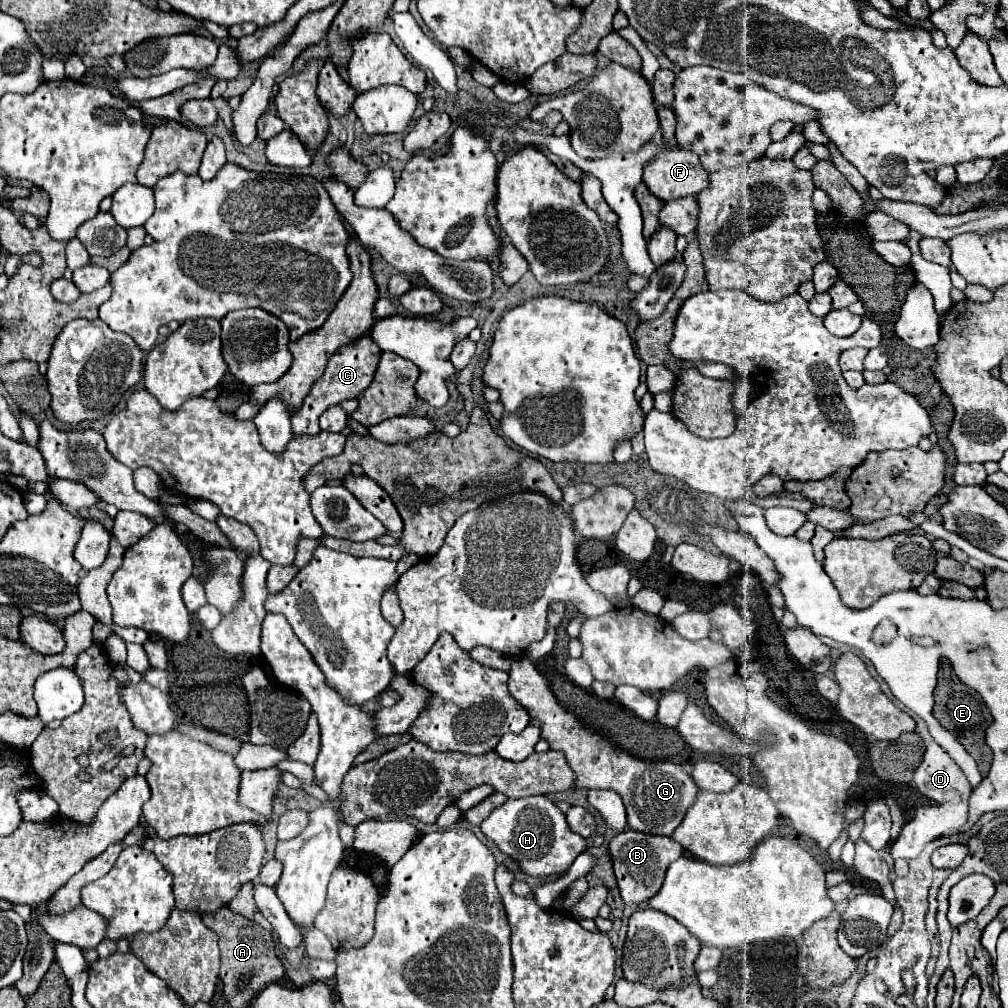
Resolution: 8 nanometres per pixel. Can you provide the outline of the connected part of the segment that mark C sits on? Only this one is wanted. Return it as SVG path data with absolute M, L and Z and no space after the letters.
M361 336L361 338L353 340L351 344L339 348L333 354L333 358L329 360L329 364L325 368L325 374L313 384L313 388L307 394L307 398L303 400L301 408L291 414L293 434L315 434L315 432L321 432L319 416L329 406L335 406L335 404L339 404L343 400L349 400L349 398L357 398L373 382L373 376L375 376L377 366L379 366L379 358L381 358L381 350L369 336Z

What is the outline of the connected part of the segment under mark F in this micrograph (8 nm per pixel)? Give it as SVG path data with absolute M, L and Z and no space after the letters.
M673 146L645 166L643 182L659 200L671 202L703 192L709 186L709 172L703 170L697 154Z

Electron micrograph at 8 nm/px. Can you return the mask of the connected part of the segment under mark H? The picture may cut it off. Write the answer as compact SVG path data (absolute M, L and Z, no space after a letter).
M527 796L527 798L507 798L503 806L497 806L485 822L481 822L481 832L495 842L501 852L515 858L519 868L535 878L549 876L567 870L573 860L587 848L583 836L575 834L567 822L565 814L547 796Z

